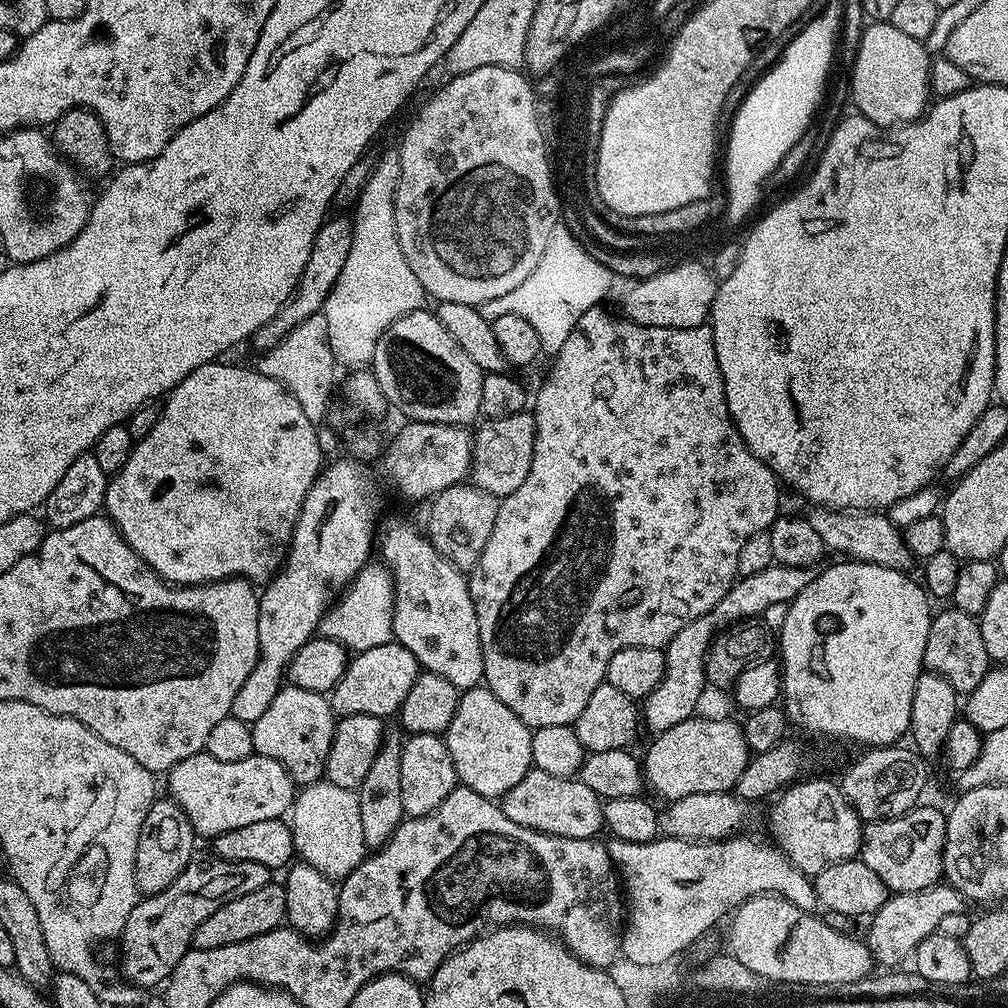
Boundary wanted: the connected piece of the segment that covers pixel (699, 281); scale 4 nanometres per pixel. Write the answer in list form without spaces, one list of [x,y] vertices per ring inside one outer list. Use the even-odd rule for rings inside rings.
[[[690,259],[662,269],[650,278],[635,281],[624,296],[623,319],[642,326],[663,328],[693,328],[705,323],[712,311],[718,280],[705,265],[703,268]]]

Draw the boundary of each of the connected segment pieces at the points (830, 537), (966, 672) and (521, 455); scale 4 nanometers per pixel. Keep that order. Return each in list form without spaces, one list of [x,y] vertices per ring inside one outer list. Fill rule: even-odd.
[[[819,506],[813,507],[811,511],[812,513],[807,513],[806,519],[810,522],[810,526],[814,526],[814,531],[818,533],[818,538],[822,538],[824,547],[829,553],[841,552],[841,557],[858,560],[865,564],[904,566],[900,564],[913,563],[912,550],[904,539],[903,531],[891,524],[887,515],[876,510],[833,510]]]
[[[948,606],[945,612],[937,611],[932,617],[930,638],[926,638],[924,668],[929,672],[936,672],[946,682],[950,682],[957,694],[973,692],[990,669],[979,619],[954,606]]]
[[[531,411],[510,414],[510,418],[485,419],[484,425],[474,432],[474,459],[470,469],[471,483],[486,490],[491,496],[503,498],[514,494],[526,474],[530,474],[530,462],[534,458],[536,423]]]

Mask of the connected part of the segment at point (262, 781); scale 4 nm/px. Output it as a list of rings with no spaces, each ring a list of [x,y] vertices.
[[[207,750],[182,758],[166,774],[171,799],[190,818],[197,837],[215,838],[253,822],[281,819],[291,809],[298,791],[288,771],[274,758],[252,755],[242,762],[218,762]]]

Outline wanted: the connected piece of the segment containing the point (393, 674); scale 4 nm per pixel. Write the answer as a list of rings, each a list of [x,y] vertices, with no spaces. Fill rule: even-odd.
[[[395,642],[376,646],[364,652],[357,651],[349,659],[347,670],[330,693],[332,710],[337,717],[353,716],[354,714],[370,714],[381,718],[395,717],[400,711],[402,702],[406,702],[406,694],[410,694],[410,686],[414,686],[421,671],[420,664],[414,658],[414,654],[410,654],[410,650],[406,650],[406,646]]]

